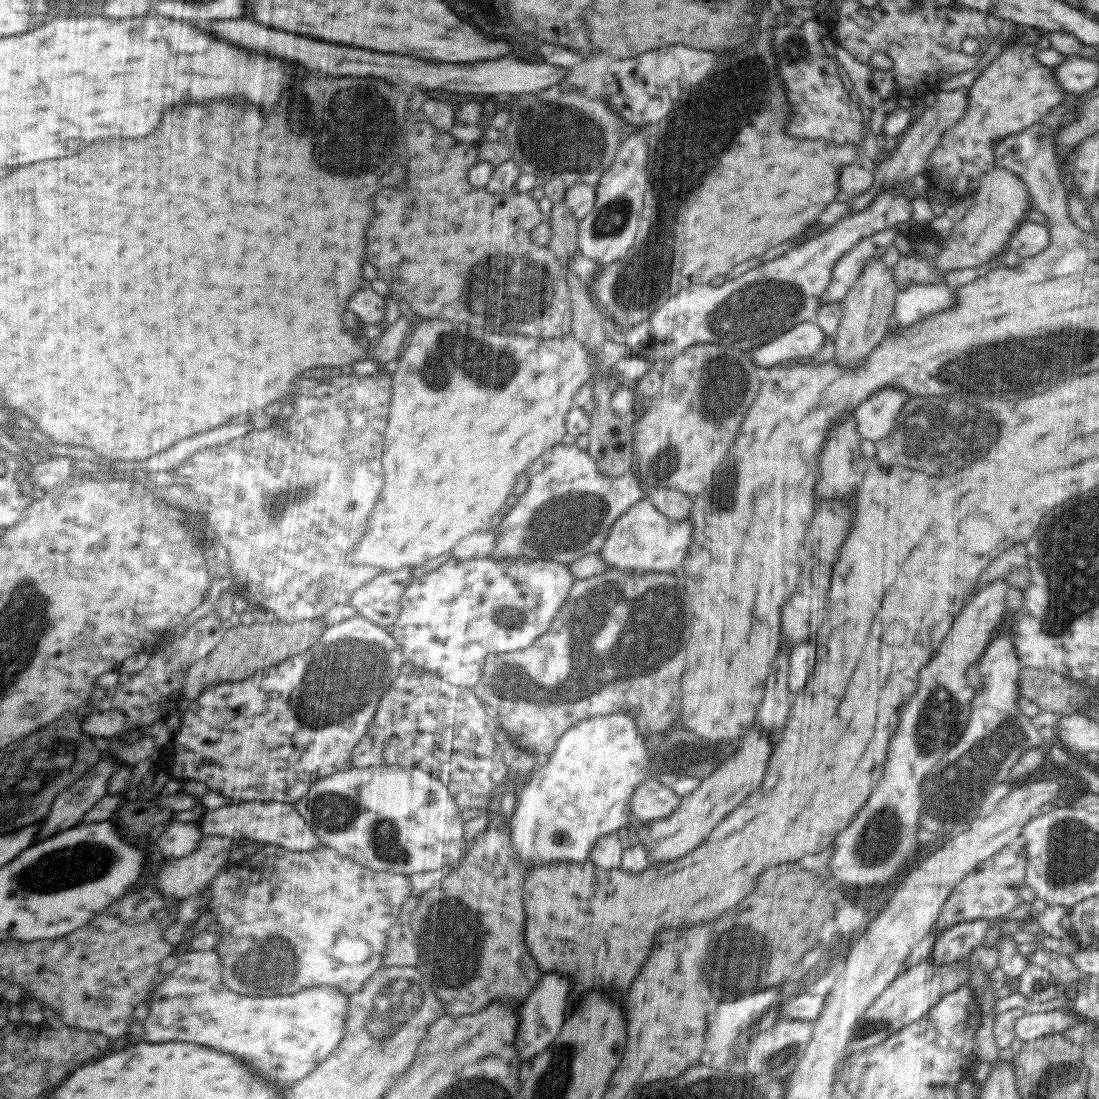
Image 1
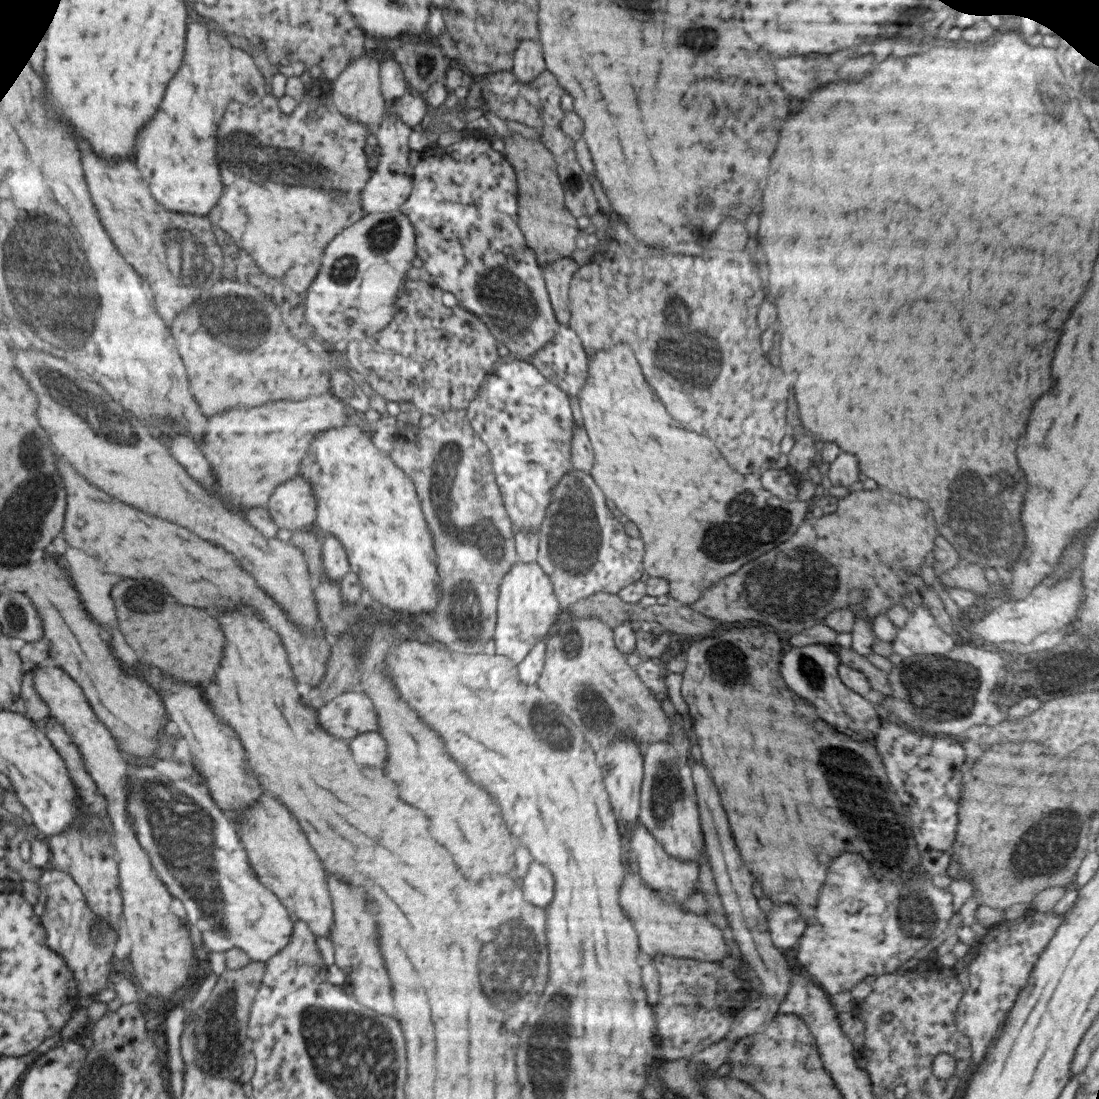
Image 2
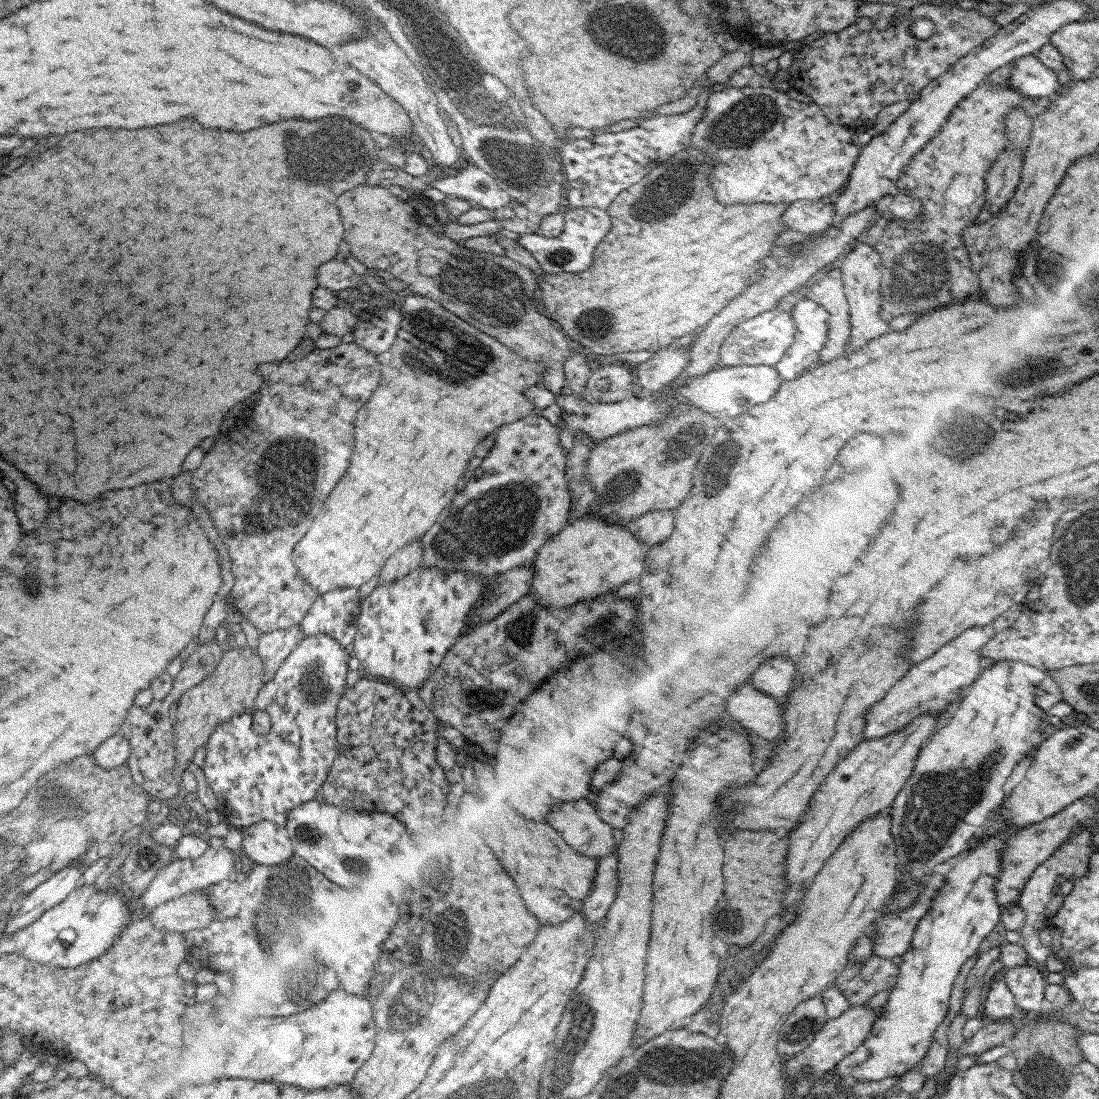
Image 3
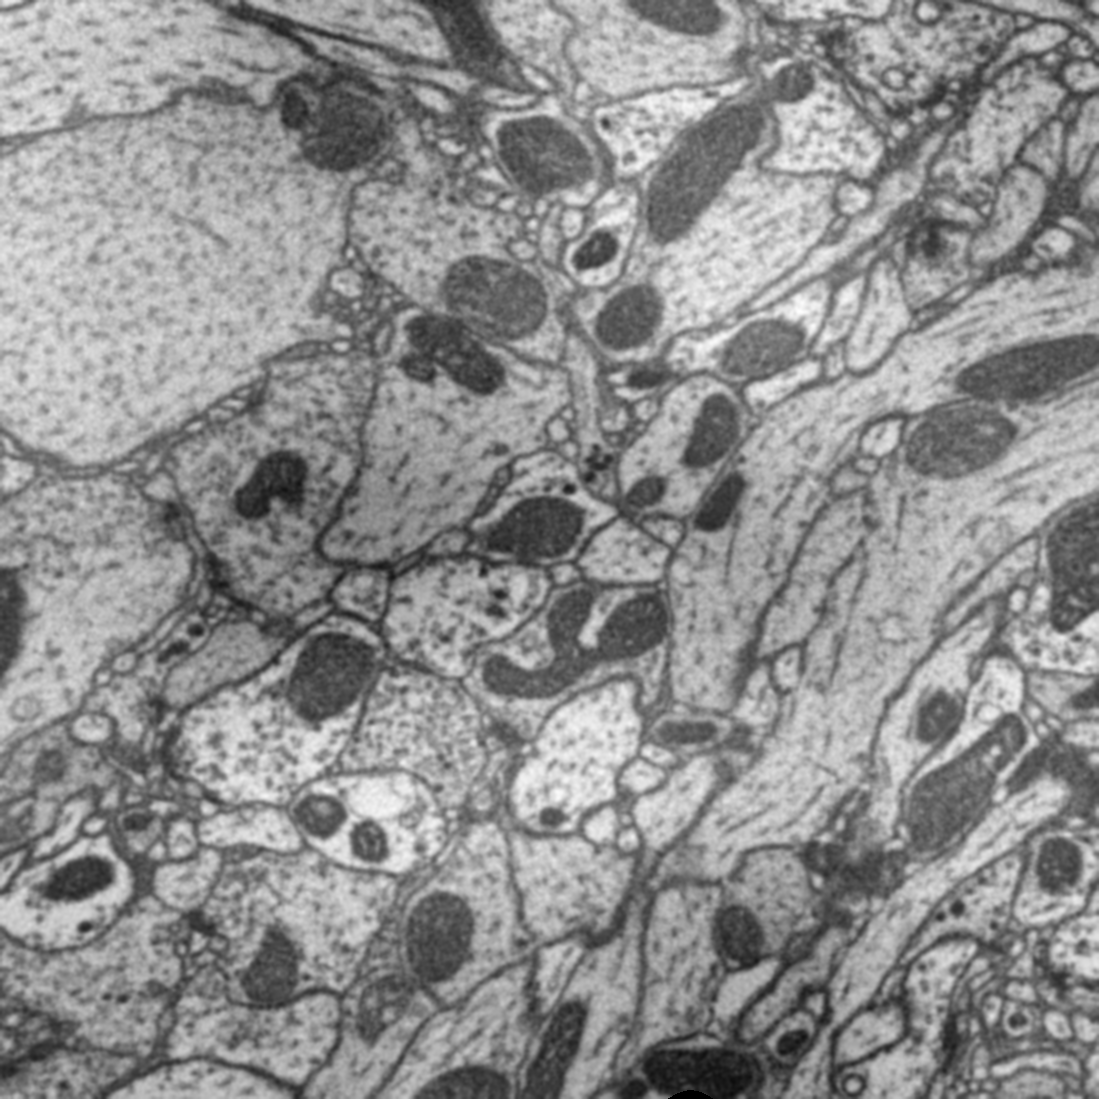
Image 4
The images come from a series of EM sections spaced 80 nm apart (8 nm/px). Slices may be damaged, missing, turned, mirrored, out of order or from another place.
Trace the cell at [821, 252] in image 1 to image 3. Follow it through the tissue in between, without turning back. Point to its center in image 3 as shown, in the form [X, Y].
[758, 343]

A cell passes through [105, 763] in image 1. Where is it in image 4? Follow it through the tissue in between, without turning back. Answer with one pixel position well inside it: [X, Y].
[68, 827]

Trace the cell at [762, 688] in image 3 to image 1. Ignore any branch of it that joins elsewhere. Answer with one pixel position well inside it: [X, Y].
[801, 662]

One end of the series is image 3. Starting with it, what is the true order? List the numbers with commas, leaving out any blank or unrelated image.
3, 2, 4, 1

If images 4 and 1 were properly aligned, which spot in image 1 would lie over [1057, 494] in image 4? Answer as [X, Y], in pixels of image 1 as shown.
[1045, 494]

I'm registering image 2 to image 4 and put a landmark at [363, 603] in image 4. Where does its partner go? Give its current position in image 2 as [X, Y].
[560, 366]

